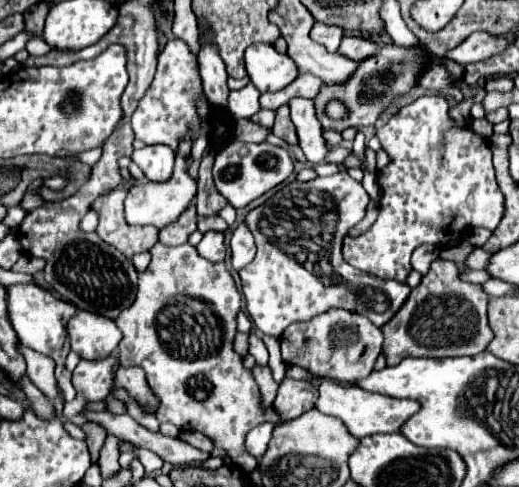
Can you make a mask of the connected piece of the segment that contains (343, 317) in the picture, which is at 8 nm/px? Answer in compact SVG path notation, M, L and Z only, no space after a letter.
M328 309L310 321L292 323L280 337L282 359L290 365L302 365L308 371L340 383L354 383L372 373L378 355L382 353L384 335L380 327L364 315L348 309Z

